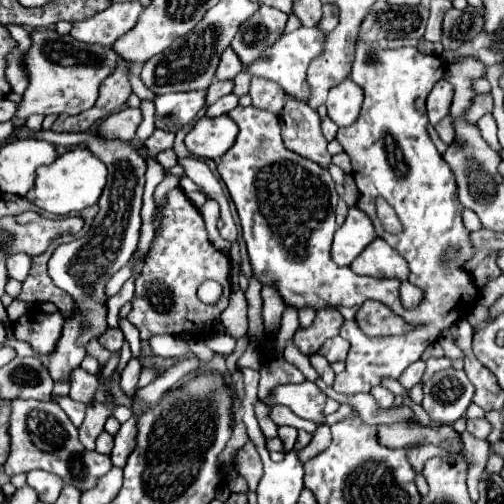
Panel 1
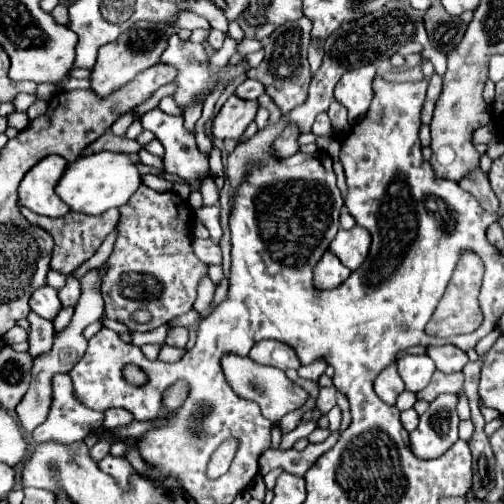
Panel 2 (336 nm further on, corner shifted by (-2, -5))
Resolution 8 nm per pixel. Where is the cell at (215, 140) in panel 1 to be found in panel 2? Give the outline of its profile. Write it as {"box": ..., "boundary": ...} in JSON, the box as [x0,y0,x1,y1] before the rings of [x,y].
{"box":[212,96,258,140],"boundary":[[[230,96],[222,106],[220,114],[212,122],[212,136],[218,140],[240,140],[244,128],[254,120],[258,102]]]}

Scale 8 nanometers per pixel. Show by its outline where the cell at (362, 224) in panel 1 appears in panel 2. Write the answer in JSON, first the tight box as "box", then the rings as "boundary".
{"box":[314,250,350,290],"boundary":[[[326,250],[314,268],[314,286],[322,288],[322,290],[336,288],[348,276],[350,276],[350,270],[330,250]]]}

